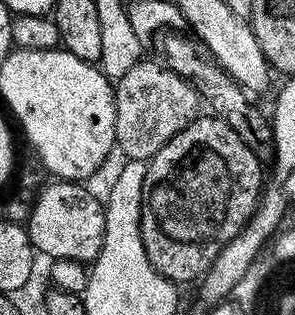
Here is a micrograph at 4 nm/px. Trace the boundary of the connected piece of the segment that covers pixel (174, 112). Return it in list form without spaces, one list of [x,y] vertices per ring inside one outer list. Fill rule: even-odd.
[[[140,59],[114,85],[115,94],[115,148],[127,160],[151,159],[200,111],[201,99],[198,93],[175,72],[162,63]]]

